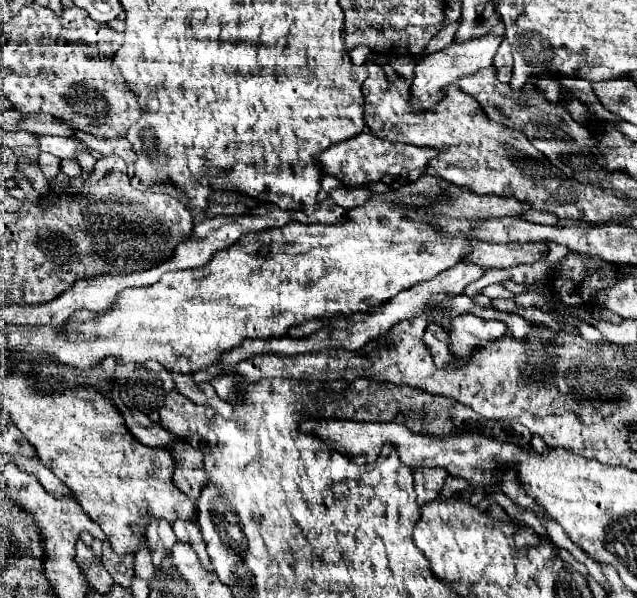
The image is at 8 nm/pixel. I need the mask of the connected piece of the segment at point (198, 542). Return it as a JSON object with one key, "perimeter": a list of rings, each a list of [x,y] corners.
{"perimeter":[[[175,520],[173,522],[173,532],[175,536],[181,540],[181,542],[187,542],[191,544],[191,548],[197,552],[199,560],[201,560],[201,566],[207,570],[207,572],[215,572],[211,562],[209,562],[209,556],[205,552],[205,540],[201,536],[201,530],[199,530],[199,524],[191,522],[191,520]]]}

